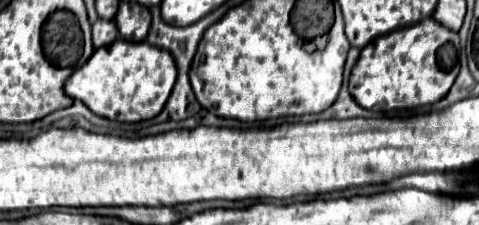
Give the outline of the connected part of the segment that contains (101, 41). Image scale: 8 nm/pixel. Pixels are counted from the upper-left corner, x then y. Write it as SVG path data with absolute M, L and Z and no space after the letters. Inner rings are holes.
M99 19L93 25L93 45L95 45L95 49L99 49L107 43L113 43L115 39L119 39L119 29L115 27L115 21Z

